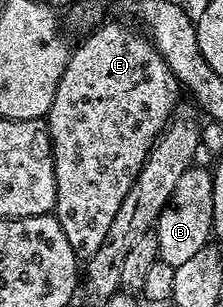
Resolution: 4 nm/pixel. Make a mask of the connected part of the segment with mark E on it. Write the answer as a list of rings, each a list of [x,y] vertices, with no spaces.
[[[105,22],[105,27],[97,26],[89,39],[84,39],[80,43],[80,48],[73,50],[68,56],[68,64],[58,81],[58,89],[54,93],[54,105],[50,105],[46,116],[48,125],[48,136],[52,138],[52,156],[54,157],[54,177],[56,178],[56,209],[55,216],[58,225],[62,225],[62,233],[66,233],[66,241],[70,241],[70,249],[81,260],[87,261],[89,257],[98,253],[102,246],[102,241],[106,241],[106,232],[110,229],[110,224],[114,221],[114,216],[118,213],[118,208],[122,206],[122,200],[126,198],[126,193],[130,193],[130,185],[138,177],[150,149],[155,145],[156,138],[164,132],[165,127],[172,122],[177,114],[176,102],[182,96],[182,88],[176,74],[166,65],[166,61],[158,53],[158,49],[153,45],[147,34],[131,31],[128,27],[123,27],[120,23]]]

